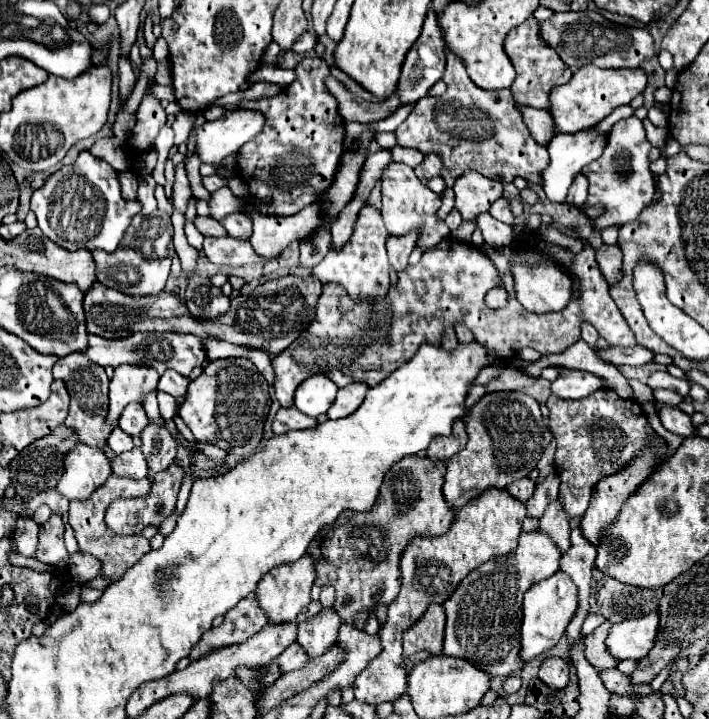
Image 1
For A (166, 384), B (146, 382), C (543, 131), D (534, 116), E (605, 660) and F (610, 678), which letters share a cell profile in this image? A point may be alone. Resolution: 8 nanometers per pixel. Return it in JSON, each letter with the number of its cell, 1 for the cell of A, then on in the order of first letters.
{"A":1,"B":2,"C":3,"D":3,"E":4,"F":5}

